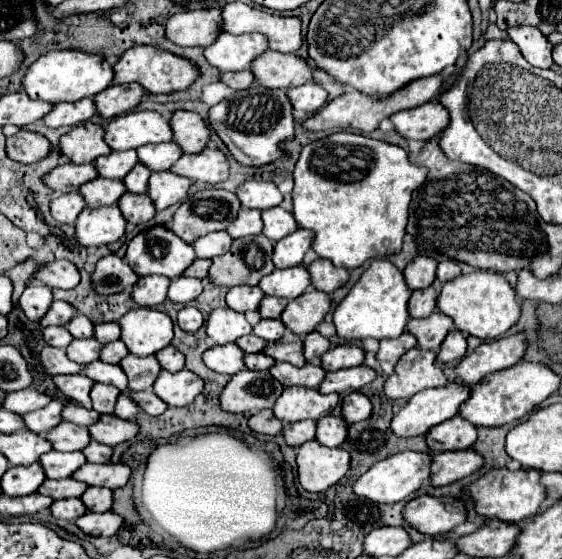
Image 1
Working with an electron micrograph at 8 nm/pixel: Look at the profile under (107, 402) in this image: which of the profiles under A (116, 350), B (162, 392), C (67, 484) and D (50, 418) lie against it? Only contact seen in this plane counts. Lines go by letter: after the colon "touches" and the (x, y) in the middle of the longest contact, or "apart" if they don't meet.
A: apart
B: apart
C: apart
D: apart

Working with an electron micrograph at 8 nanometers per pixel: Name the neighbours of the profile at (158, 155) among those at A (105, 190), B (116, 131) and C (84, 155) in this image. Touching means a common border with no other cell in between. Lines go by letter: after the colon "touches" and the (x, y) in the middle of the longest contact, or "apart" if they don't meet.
A: apart
B: touches (154, 143)
C: apart

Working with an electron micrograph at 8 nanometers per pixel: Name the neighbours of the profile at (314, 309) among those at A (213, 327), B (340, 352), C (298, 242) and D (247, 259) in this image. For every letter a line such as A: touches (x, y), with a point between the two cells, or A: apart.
A: apart
B: apart
C: apart
D: apart

